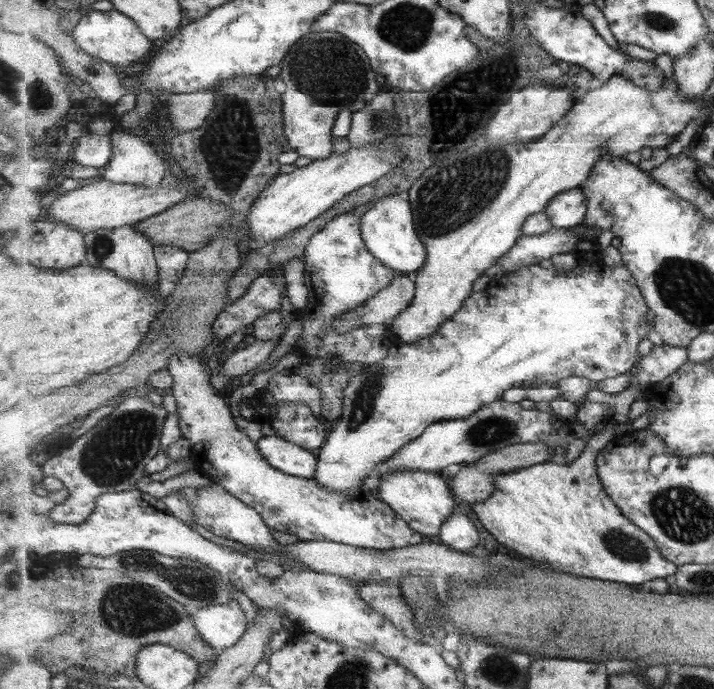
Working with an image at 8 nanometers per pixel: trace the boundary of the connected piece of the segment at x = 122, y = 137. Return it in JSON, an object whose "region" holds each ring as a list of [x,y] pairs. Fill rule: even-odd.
{"region":[[[116,126],[110,133],[114,153],[101,178],[121,184],[159,186],[167,174],[167,162],[143,136],[122,130],[122,126]]]}

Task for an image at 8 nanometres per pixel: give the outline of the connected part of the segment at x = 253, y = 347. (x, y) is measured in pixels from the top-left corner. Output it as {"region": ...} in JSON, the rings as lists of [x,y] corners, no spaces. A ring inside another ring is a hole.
{"region":[[[256,339],[250,346],[233,351],[228,360],[222,364],[224,373],[232,379],[249,374],[259,365],[267,363],[269,356],[275,352],[277,344],[277,341]]]}

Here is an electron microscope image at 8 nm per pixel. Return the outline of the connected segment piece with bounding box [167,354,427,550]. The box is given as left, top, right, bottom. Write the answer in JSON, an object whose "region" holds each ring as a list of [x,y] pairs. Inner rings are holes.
{"region":[[[177,356],[169,362],[167,369],[174,378],[170,392],[178,402],[180,429],[190,443],[189,460],[195,464],[199,472],[224,486],[233,497],[257,510],[274,530],[287,532],[303,541],[333,541],[375,550],[402,549],[415,546],[421,543],[421,540],[427,539],[425,535],[423,538],[420,532],[413,530],[413,527],[391,507],[373,506],[367,500],[359,500],[359,495],[331,493],[314,478],[299,478],[277,470],[277,467],[264,457],[258,444],[239,429],[237,422],[233,420],[234,412],[225,402],[225,398],[211,386],[211,376],[207,374],[207,368],[199,356]]]}

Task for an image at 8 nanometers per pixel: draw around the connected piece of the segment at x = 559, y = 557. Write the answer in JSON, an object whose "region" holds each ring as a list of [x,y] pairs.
{"region":[[[615,427],[591,434],[583,452],[571,463],[547,462],[511,472],[493,474],[497,485],[495,495],[489,500],[473,504],[470,510],[477,514],[484,528],[501,544],[527,558],[537,560],[535,562],[537,565],[543,562],[541,565],[549,564],[555,570],[571,572],[577,576],[643,588],[646,588],[653,578],[665,578],[675,574],[680,566],[672,559],[665,558],[657,542],[621,512],[620,507],[609,497],[604,483],[601,482],[596,460],[601,450],[615,438],[614,434]]]}

